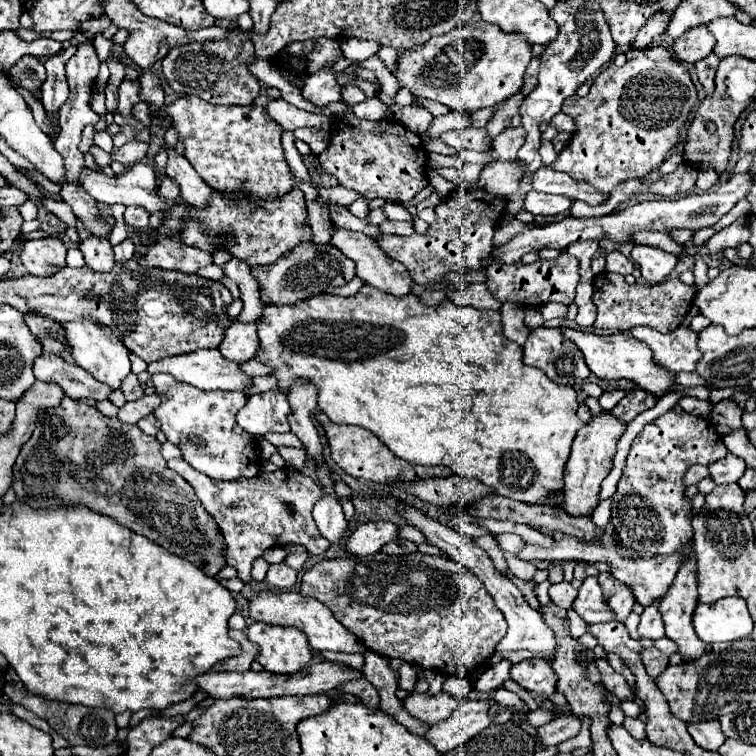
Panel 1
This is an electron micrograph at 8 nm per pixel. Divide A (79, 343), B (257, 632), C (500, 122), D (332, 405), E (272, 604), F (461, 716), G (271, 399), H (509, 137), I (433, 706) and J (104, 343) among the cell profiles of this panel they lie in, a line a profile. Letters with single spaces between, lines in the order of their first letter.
A J
B
C
D
E
F
G
H
I

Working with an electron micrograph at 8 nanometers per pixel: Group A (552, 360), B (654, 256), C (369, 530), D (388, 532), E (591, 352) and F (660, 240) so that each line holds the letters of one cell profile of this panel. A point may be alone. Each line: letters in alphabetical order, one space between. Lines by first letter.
A
B
C D
E
F

